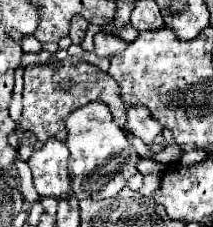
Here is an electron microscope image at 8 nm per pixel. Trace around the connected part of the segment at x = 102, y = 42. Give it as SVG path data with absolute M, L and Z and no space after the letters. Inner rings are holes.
M98 32L94 36L94 52L98 56L114 56L126 48L126 42L112 32Z

